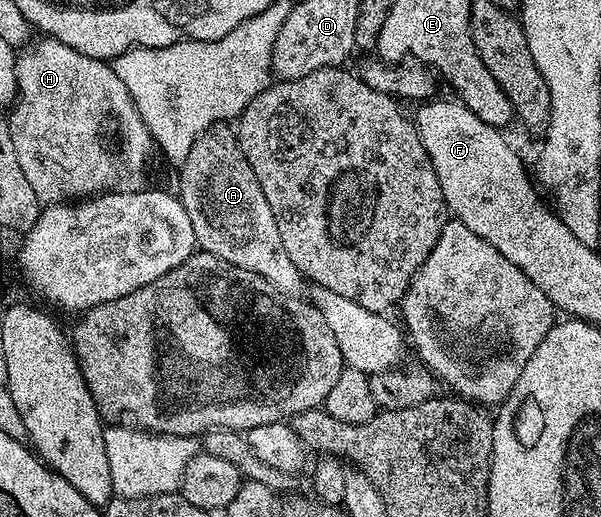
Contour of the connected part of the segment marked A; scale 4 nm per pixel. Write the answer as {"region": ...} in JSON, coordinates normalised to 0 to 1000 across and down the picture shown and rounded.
{"region":[[[363,236],[353,248],[343,248],[336,263],[324,267],[324,282],[318,282],[318,298],[311,298],[308,311],[298,319],[298,333],[298,385],[304,406],[311,406],[311,422],[318,422],[318,437],[324,445],[333,485],[358,491],[391,515],[404,515],[404,522],[418,522],[444,538],[444,545],[478,569],[501,573],[502,530],[488,513],[484,499],[478,499],[478,484],[471,476],[471,460],[464,460],[464,437],[458,429],[458,414],[451,414],[444,375],[438,375],[431,344],[424,344],[424,329],[418,329],[418,313],[411,313],[404,298],[393,253],[374,236]]]}

